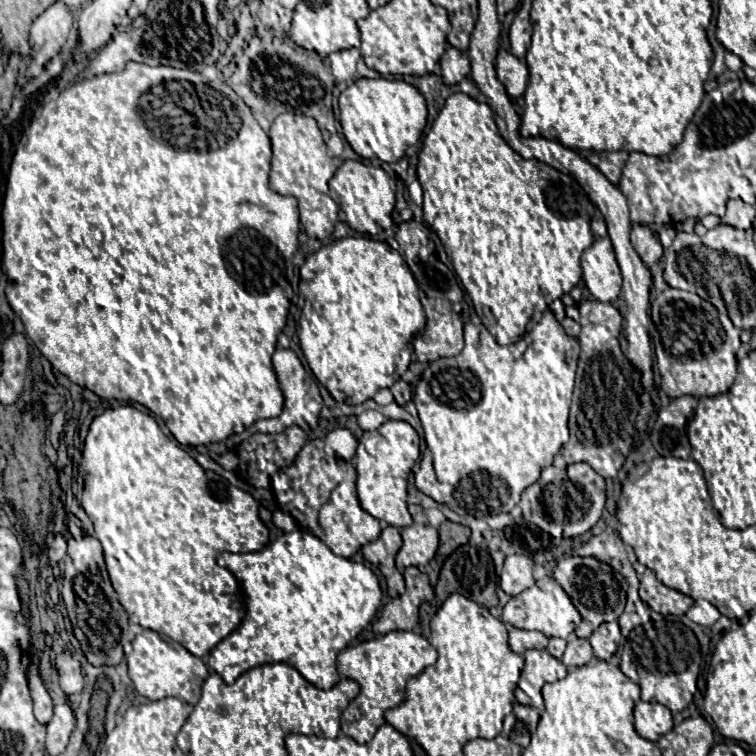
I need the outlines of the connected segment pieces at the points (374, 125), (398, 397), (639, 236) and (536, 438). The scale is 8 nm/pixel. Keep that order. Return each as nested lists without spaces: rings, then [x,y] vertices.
[[[356,79],[338,99],[340,125],[350,147],[362,159],[396,163],[406,149],[416,145],[426,127],[426,101],[422,93],[402,79]]]
[[[398,380],[390,388],[394,400],[400,405],[404,406],[412,399],[412,388],[403,380]]]
[[[636,225],[630,233],[630,239],[632,239],[632,245],[636,249],[636,253],[640,255],[640,259],[646,263],[646,265],[654,265],[660,261],[662,257],[662,243],[660,239],[656,237],[656,233],[646,227],[646,225]]]
[[[550,309],[544,311],[540,323],[530,333],[526,333],[518,343],[498,345],[496,339],[488,333],[488,329],[484,325],[472,325],[472,323],[464,325],[464,339],[466,339],[466,345],[464,345],[464,349],[462,349],[460,355],[456,355],[456,357],[444,357],[444,359],[438,359],[438,361],[430,363],[428,369],[422,373],[420,383],[416,385],[414,405],[416,405],[418,417],[422,421],[424,440],[427,445],[427,451],[424,451],[422,461],[420,461],[420,469],[416,471],[416,487],[422,493],[426,493],[428,497],[432,497],[434,501],[448,505],[458,515],[490,515],[490,513],[502,513],[502,511],[508,513],[520,501],[520,493],[528,485],[532,485],[532,483],[538,481],[540,471],[544,467],[552,465],[552,457],[568,441],[568,407],[570,407],[572,389],[574,389],[575,384],[580,345],[578,345],[578,341],[574,337],[566,335],[566,331],[562,329],[560,321],[554,317],[554,313]]]

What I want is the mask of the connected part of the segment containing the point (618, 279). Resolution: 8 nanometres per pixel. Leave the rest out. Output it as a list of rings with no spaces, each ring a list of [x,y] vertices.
[[[598,237],[582,253],[582,269],[584,283],[598,301],[616,301],[622,287],[622,275],[608,237]]]

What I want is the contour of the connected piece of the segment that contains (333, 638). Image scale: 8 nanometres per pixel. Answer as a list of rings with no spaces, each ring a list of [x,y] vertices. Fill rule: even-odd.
[[[294,531],[294,533],[286,533],[282,537],[278,537],[274,543],[266,545],[262,551],[254,551],[254,553],[222,553],[217,559],[218,565],[226,569],[230,569],[234,573],[234,577],[238,579],[244,595],[246,595],[246,617],[250,617],[250,621],[242,621],[240,627],[236,627],[224,641],[220,641],[210,653],[208,653],[208,667],[212,667],[222,679],[226,685],[232,685],[244,671],[252,669],[252,667],[258,667],[258,665],[264,665],[264,663],[288,663],[292,667],[296,667],[302,677],[306,681],[310,681],[314,687],[318,689],[332,689],[340,677],[338,677],[338,671],[336,671],[336,655],[338,651],[342,651],[344,647],[348,647],[352,643],[352,639],[356,639],[356,635],[372,621],[372,617],[376,615],[378,607],[380,607],[380,599],[382,599],[382,591],[380,591],[380,583],[376,579],[376,575],[362,563],[354,563],[350,559],[344,559],[344,557],[338,557],[334,555],[316,535],[312,533],[306,533],[306,531]]]

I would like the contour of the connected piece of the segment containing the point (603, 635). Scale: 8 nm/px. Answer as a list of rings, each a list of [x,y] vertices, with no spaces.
[[[612,621],[612,623],[604,623],[600,625],[590,637],[590,645],[594,649],[594,655],[600,659],[600,661],[608,661],[616,649],[618,649],[618,643],[620,643],[620,627],[618,627],[618,621]]]

